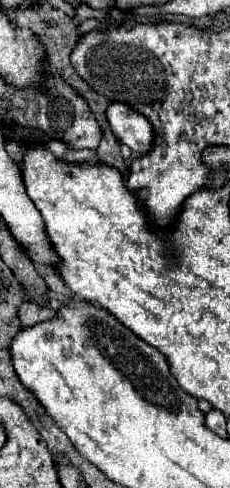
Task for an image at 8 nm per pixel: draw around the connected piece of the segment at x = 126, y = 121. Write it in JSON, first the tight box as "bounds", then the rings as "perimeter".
{"bounds":[106,102,152,154],"perimeter":[[[112,102],[106,108],[106,118],[114,136],[134,152],[146,154],[152,148],[152,126],[140,112],[134,112],[126,104]]]}

